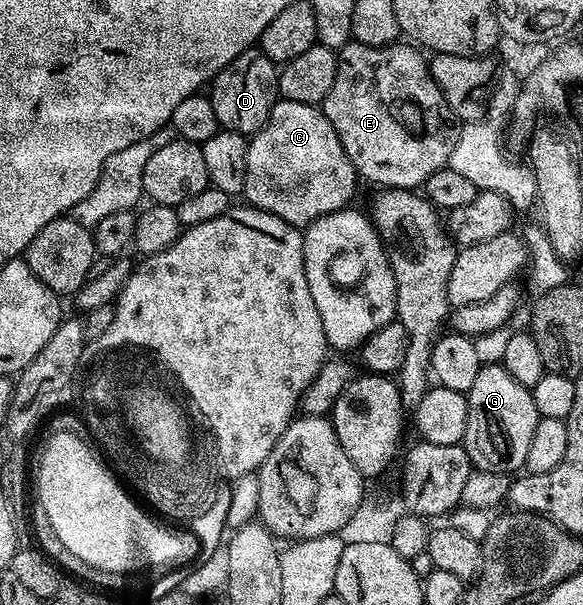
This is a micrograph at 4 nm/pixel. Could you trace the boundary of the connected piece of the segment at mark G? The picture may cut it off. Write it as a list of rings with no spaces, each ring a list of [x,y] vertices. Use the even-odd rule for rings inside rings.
[[[501,364],[482,365],[476,376],[476,384],[472,384],[472,388],[466,394],[467,432],[464,445],[471,463],[477,469],[511,475],[525,467],[528,447],[532,441],[532,432],[536,432],[536,424],[540,417],[530,391],[531,387],[517,382]]]

